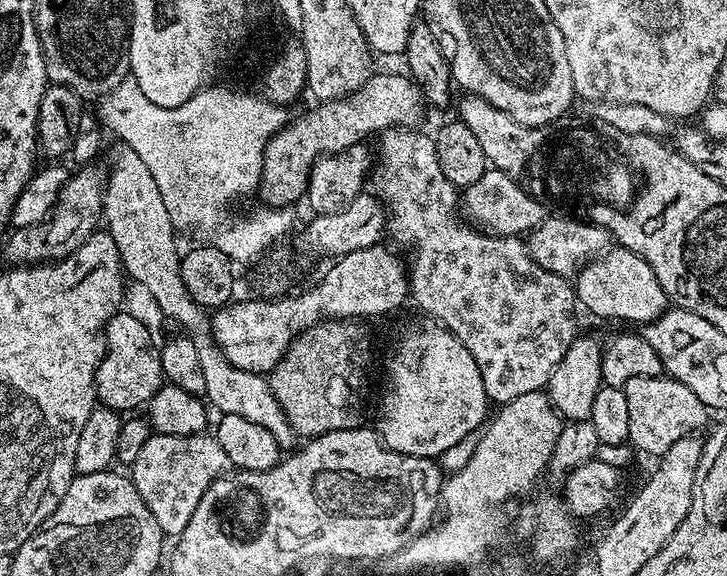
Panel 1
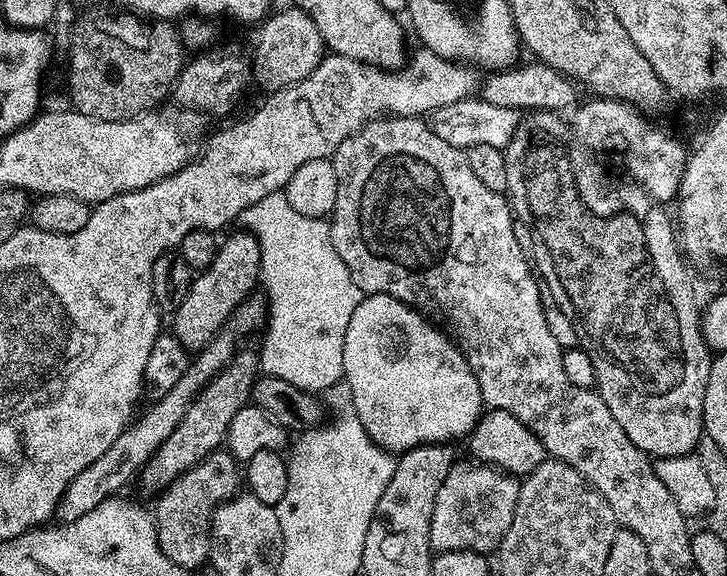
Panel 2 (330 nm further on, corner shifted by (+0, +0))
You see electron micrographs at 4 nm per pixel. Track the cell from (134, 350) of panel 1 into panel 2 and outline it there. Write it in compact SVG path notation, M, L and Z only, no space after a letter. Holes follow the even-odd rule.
M239 230L233 236L219 241L214 262L193 279L182 306L178 306L171 317L171 335L182 342L189 354L195 354L210 343L227 325L232 312L241 302L253 295L260 279L260 247L255 236L247 230Z

